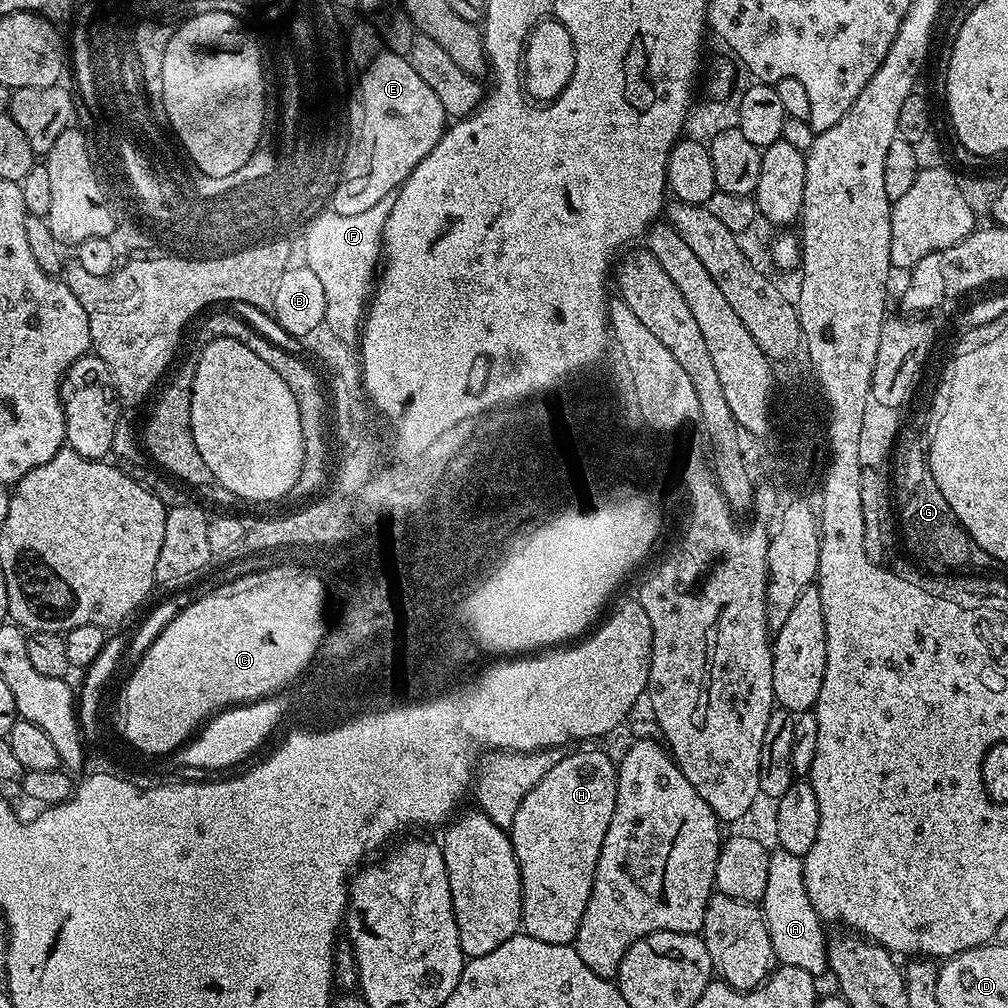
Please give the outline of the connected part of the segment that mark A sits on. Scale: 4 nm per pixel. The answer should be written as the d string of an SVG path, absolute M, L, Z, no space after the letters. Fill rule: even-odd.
M777 847L775 851L768 858L768 881L762 901L773 954L780 964L798 966L817 978L823 977L823 972L825 974L829 971L825 944L826 928L823 928L825 925L822 918L810 902L810 894L806 894L804 861L801 857L787 852L785 848Z

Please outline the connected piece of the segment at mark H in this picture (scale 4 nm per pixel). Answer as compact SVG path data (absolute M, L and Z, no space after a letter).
M572 752L569 756L568 753L561 755L559 762L526 794L514 816L510 835L520 863L520 919L523 931L538 938L538 942L560 945L572 944L576 939L586 902L592 893L598 854L602 850L602 842L614 814L617 767L617 761L611 760L604 752Z

